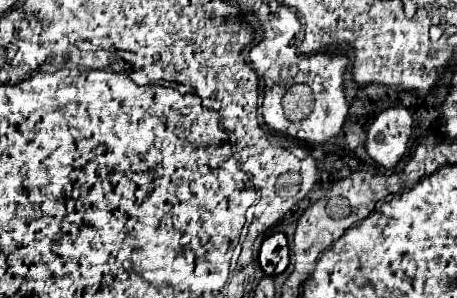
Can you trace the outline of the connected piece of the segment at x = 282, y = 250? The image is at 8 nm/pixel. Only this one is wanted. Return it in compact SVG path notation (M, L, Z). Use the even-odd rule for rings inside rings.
M277 232L263 240L261 252L259 252L259 264L265 274L275 276L281 274L289 266L289 246L285 234Z

